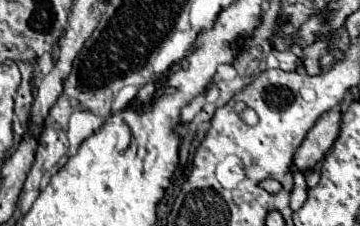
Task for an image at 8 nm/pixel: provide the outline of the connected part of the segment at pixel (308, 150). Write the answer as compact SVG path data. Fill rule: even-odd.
M338 108L328 110L316 122L316 126L308 132L308 138L300 146L300 154L296 154L294 170L308 170L314 168L332 148L336 138L340 136L342 126L342 112Z

